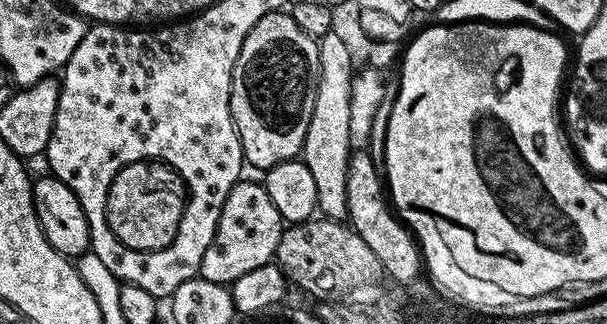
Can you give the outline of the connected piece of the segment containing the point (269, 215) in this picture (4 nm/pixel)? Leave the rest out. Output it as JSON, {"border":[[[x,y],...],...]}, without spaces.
{"border":[[[246,180],[236,182],[223,205],[217,232],[209,248],[205,248],[199,274],[205,280],[214,282],[236,282],[238,278],[245,276],[245,272],[253,272],[253,268],[266,266],[274,259],[284,229],[281,212],[273,208],[273,200],[269,200],[269,192],[262,184]]]}

